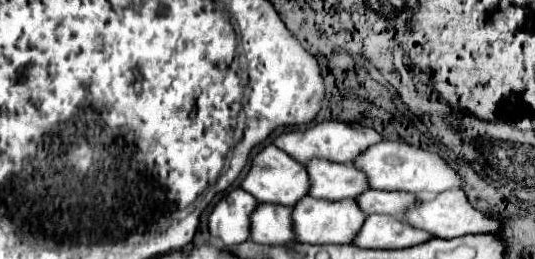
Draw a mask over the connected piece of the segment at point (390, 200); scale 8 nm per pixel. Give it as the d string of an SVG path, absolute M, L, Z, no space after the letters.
M368 189L364 193L360 193L358 197L354 197L354 201L358 203L358 207L366 213L386 213L386 215L396 215L402 217L402 213L414 205L416 197L410 193L402 193L402 191L374 191Z

